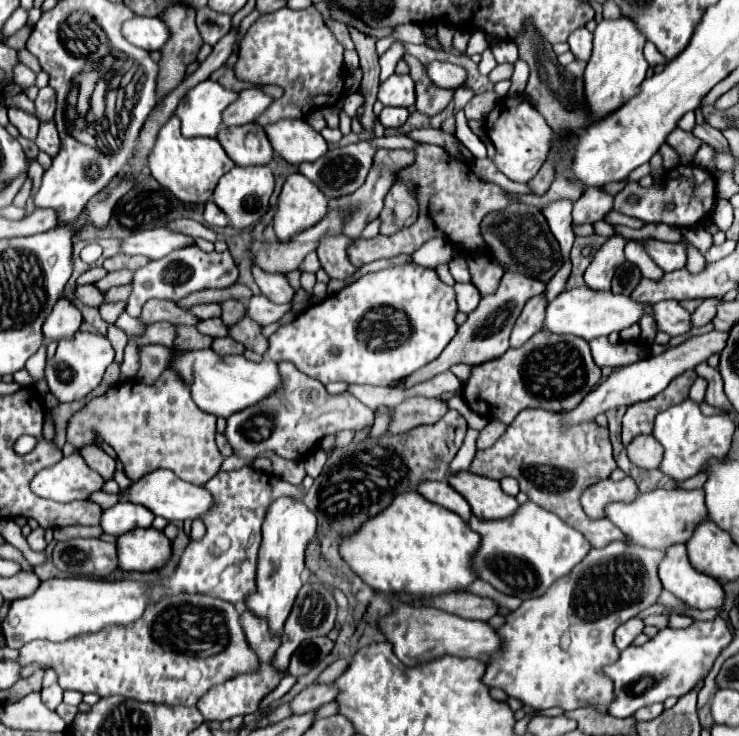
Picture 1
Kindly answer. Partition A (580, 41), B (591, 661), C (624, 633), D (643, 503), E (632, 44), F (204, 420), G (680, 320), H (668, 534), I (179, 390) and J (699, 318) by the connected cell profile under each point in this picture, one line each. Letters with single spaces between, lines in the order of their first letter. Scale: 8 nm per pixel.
A
B
C
D H
E
F I
G
J

